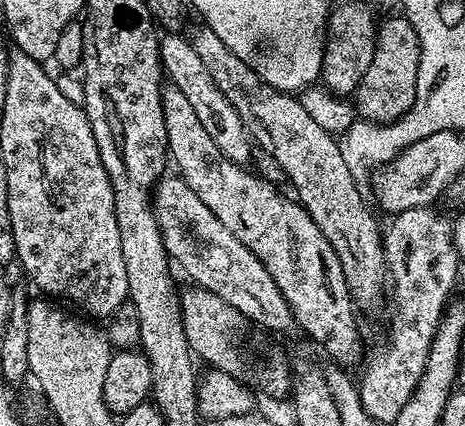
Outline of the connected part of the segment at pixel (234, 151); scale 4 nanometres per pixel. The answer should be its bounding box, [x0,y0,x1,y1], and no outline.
[162,32,251,163]

